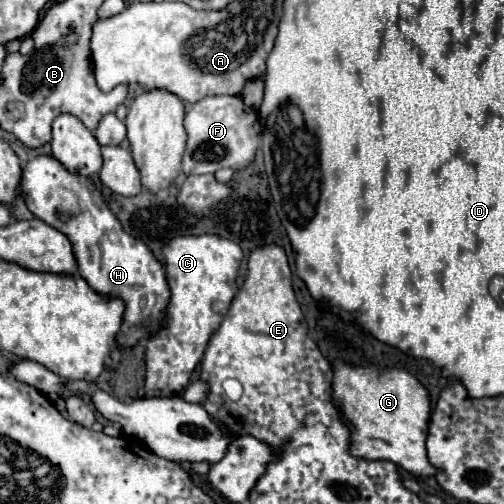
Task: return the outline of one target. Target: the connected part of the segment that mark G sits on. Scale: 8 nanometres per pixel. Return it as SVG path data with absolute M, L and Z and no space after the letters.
M336 362L332 398L342 410L342 418L350 428L354 456L368 460L390 460L406 472L428 478L440 470L426 458L426 438L430 420L430 394L406 370L378 372L374 366L350 366Z

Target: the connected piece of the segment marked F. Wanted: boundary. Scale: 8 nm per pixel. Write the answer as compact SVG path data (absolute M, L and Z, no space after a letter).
M208 96L198 100L186 110L184 128L188 132L188 144L182 158L186 174L214 174L220 168L246 168L260 144L258 112L242 102L240 96Z

